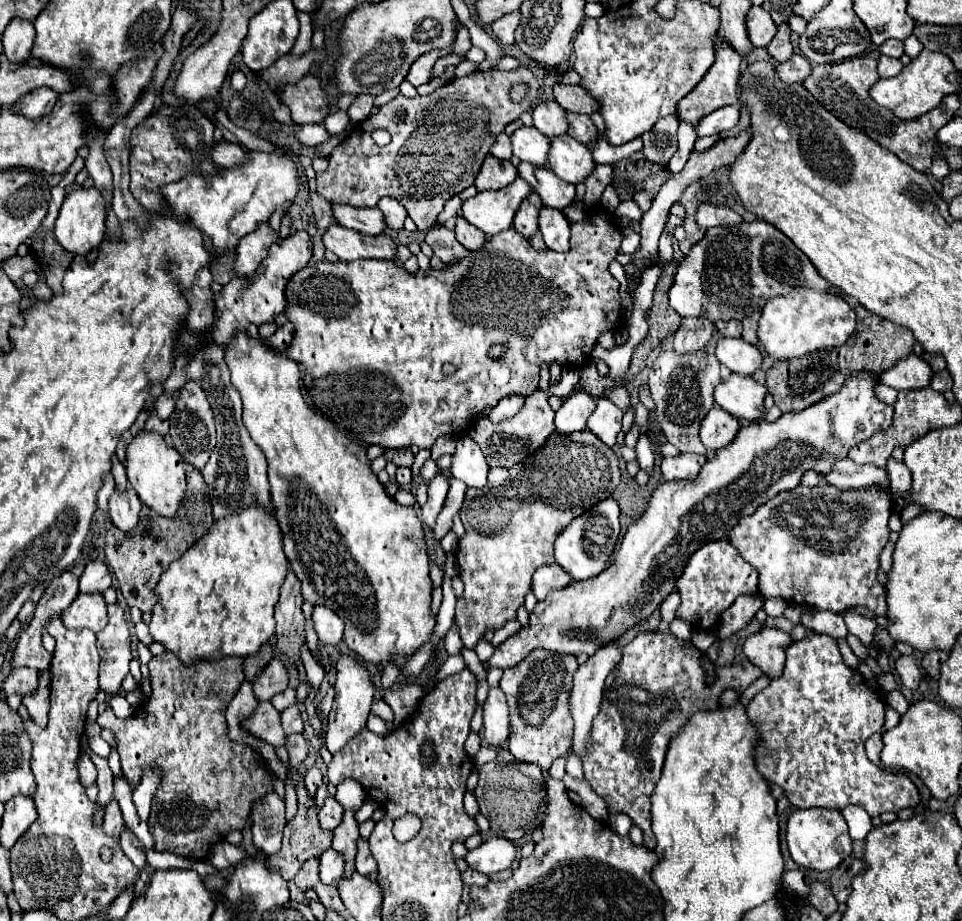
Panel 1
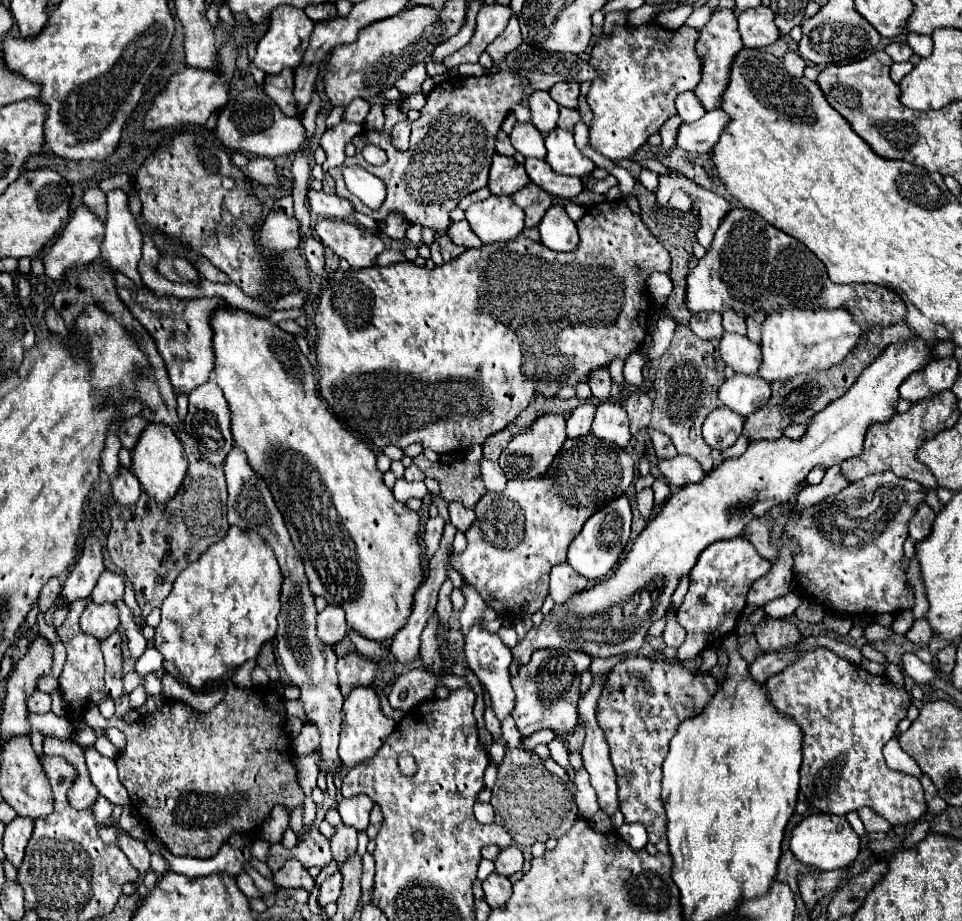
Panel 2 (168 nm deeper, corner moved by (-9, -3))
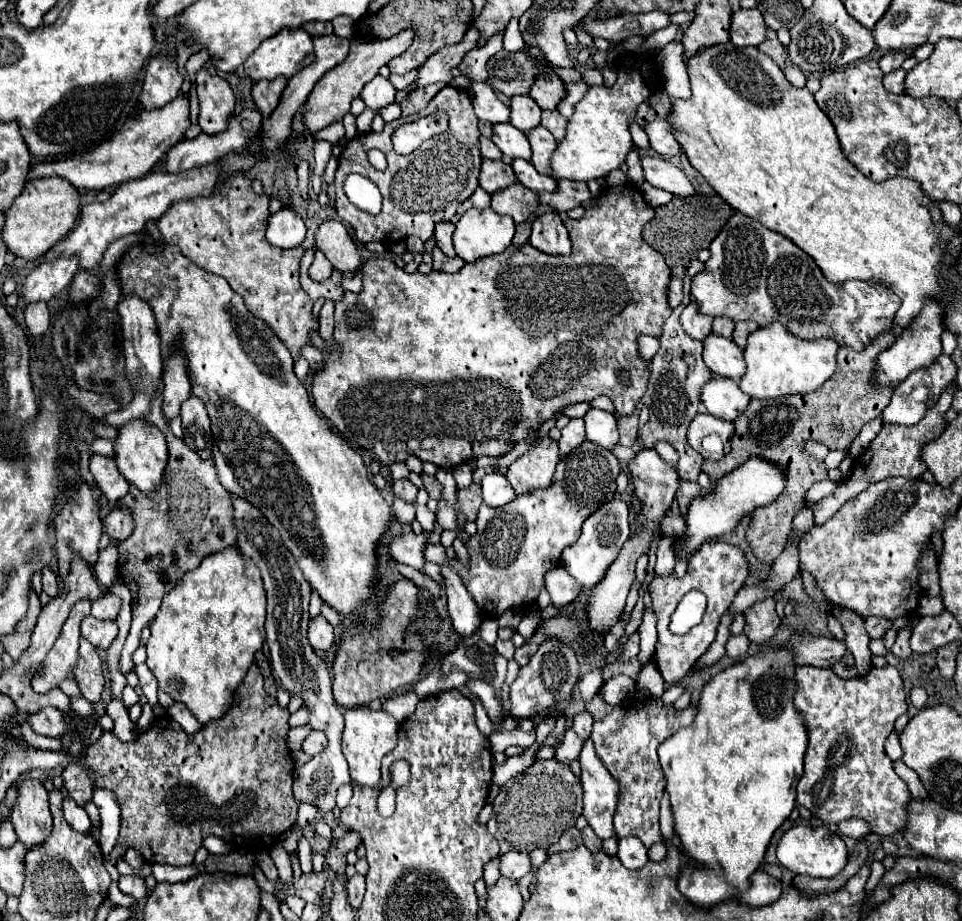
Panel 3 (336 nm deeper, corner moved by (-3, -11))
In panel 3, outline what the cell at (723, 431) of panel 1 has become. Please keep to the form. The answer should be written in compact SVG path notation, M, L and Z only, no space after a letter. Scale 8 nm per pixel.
M697 414L693 418L693 422L689 424L689 430L687 430L687 440L689 444L703 454L703 458L713 458L711 452L705 452L703 446L701 446L701 440L709 434L719 434L721 440L723 440L723 446L725 446L725 454L729 452L731 448L731 438L733 438L733 422L723 422L723 420L717 420L709 414Z

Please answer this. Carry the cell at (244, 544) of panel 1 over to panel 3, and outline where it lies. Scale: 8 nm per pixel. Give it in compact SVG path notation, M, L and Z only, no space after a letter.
M237 548L203 558L201 566L187 572L177 588L163 596L159 614L151 624L151 638L147 642L147 666L159 680L159 688L173 700L183 702L201 724L221 718L225 708L233 702L237 684L247 674L255 660L255 652L265 642L265 588L259 574L247 574L249 560Z

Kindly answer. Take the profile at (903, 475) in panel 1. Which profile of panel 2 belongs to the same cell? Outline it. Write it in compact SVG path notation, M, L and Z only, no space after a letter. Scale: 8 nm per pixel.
M925 502L919 506L917 514L913 516L913 520L911 520L911 524L909 524L909 536L911 536L911 540L913 540L915 544L919 544L921 540L925 540L925 538L929 536L931 526L933 526L933 522L935 522L935 517L935 512L933 512Z

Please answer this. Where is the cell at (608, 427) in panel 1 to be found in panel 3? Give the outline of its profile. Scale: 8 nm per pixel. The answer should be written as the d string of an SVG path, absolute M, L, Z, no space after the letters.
M591 408L585 414L585 428L587 428L587 440L593 444L599 444L607 450L613 450L615 444L619 444L619 432L617 432L617 418L605 410Z

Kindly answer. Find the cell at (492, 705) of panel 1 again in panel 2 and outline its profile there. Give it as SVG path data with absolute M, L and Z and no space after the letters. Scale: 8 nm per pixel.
M475 622L469 628L469 634L465 636L465 658L469 668L475 672L475 676L481 680L481 684L489 690L491 696L491 708L495 710L499 720L505 720L511 714L511 708L515 704L515 696L513 696L513 688L509 684L509 664L513 660L511 650L499 640L497 634L491 634L489 630L485 630L479 622Z

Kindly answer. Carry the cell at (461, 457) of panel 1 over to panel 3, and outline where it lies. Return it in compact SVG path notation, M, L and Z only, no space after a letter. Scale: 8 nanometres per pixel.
M495 472L485 474L481 480L481 488L483 488L483 502L487 506L495 506L495 508L505 506L515 498L513 488L503 474L495 474Z

